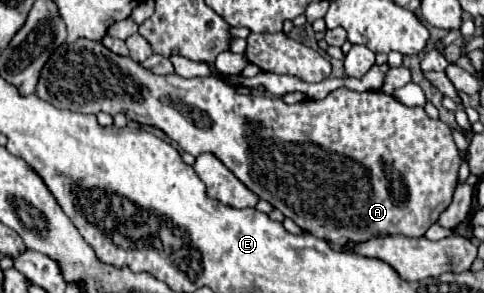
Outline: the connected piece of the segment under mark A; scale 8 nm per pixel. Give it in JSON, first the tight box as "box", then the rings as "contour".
{"box":[37,39,461,245],"contour":[[[79,39],[75,43],[63,43],[51,53],[41,69],[37,95],[59,109],[85,115],[97,115],[99,111],[117,115],[123,111],[129,121],[161,129],[191,155],[203,151],[215,153],[259,199],[269,201],[303,231],[327,239],[333,245],[395,233],[423,237],[427,227],[451,203],[453,189],[457,187],[461,161],[449,127],[441,119],[427,117],[423,107],[407,107],[387,93],[355,93],[341,87],[327,99],[287,105],[279,97],[237,95],[233,87],[215,77],[185,79],[177,73],[161,77],[131,61],[131,57],[111,53],[103,43]]]}

